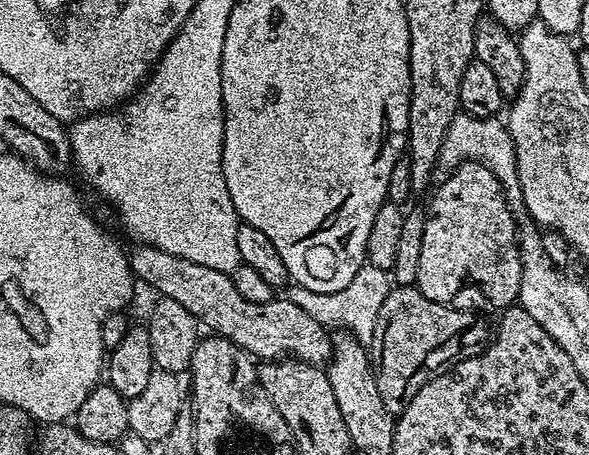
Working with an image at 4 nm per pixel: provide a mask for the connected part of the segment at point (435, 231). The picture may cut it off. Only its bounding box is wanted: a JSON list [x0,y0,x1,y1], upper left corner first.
[415,162,512,303]

